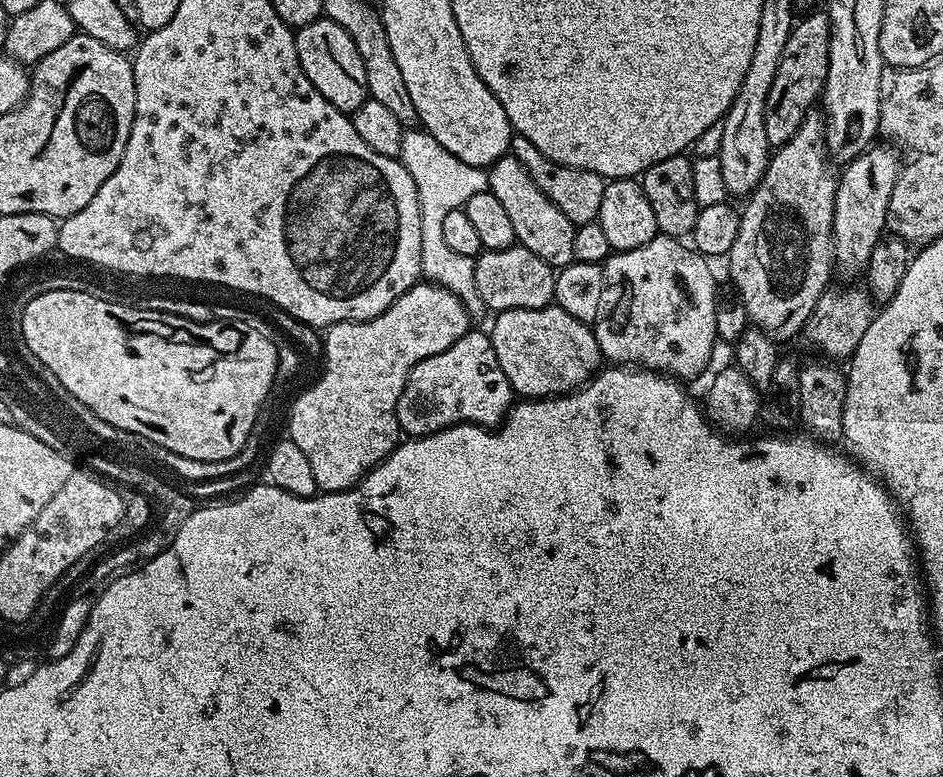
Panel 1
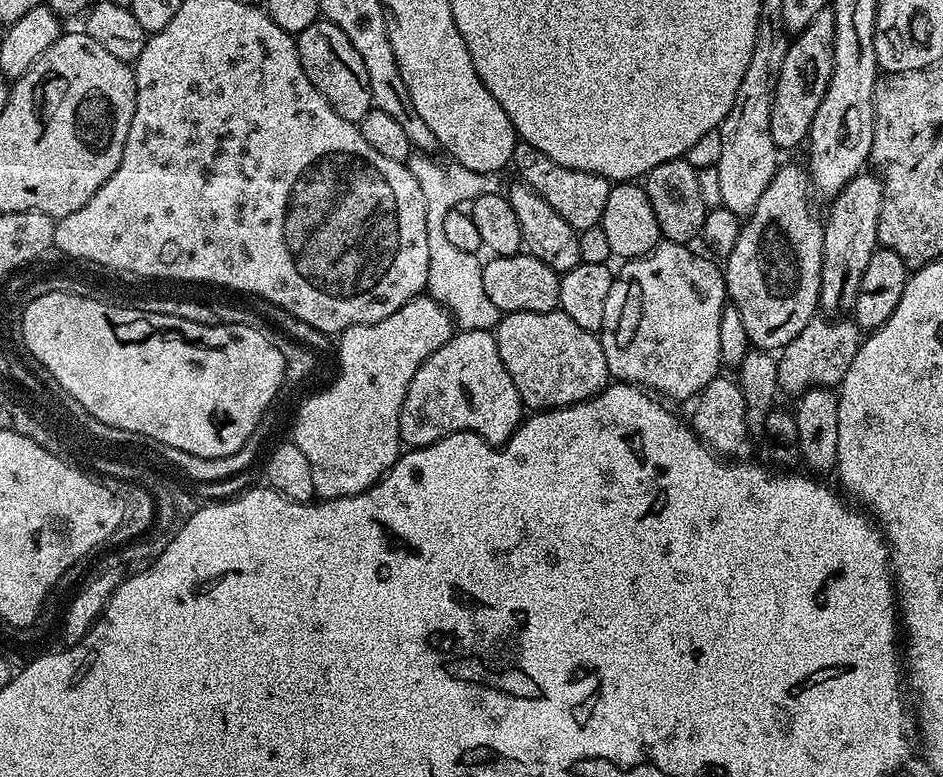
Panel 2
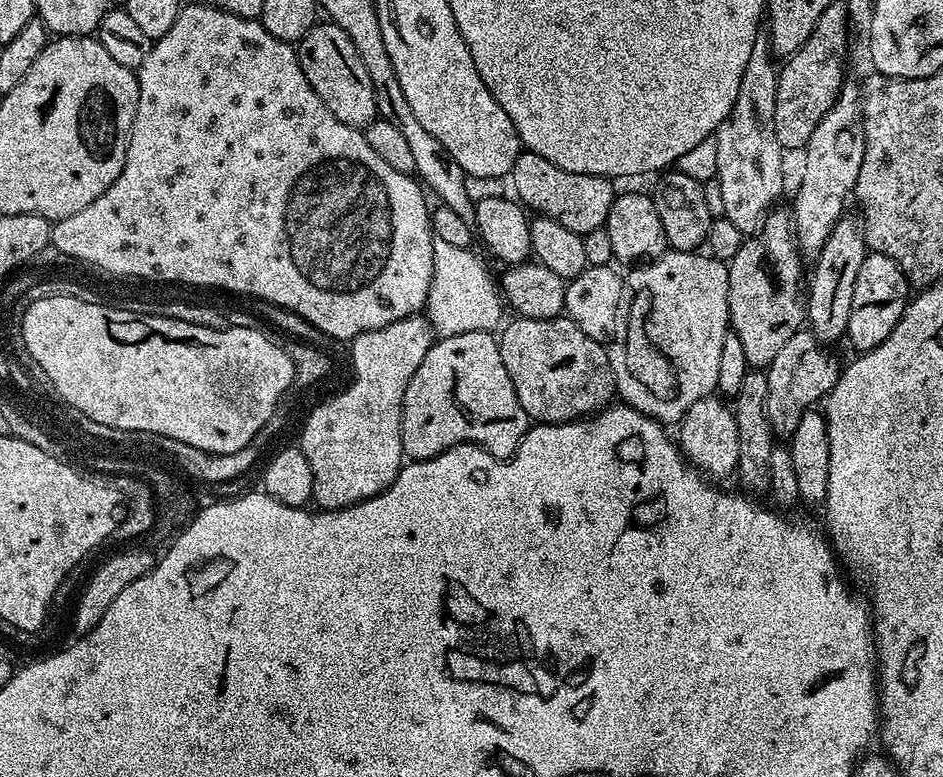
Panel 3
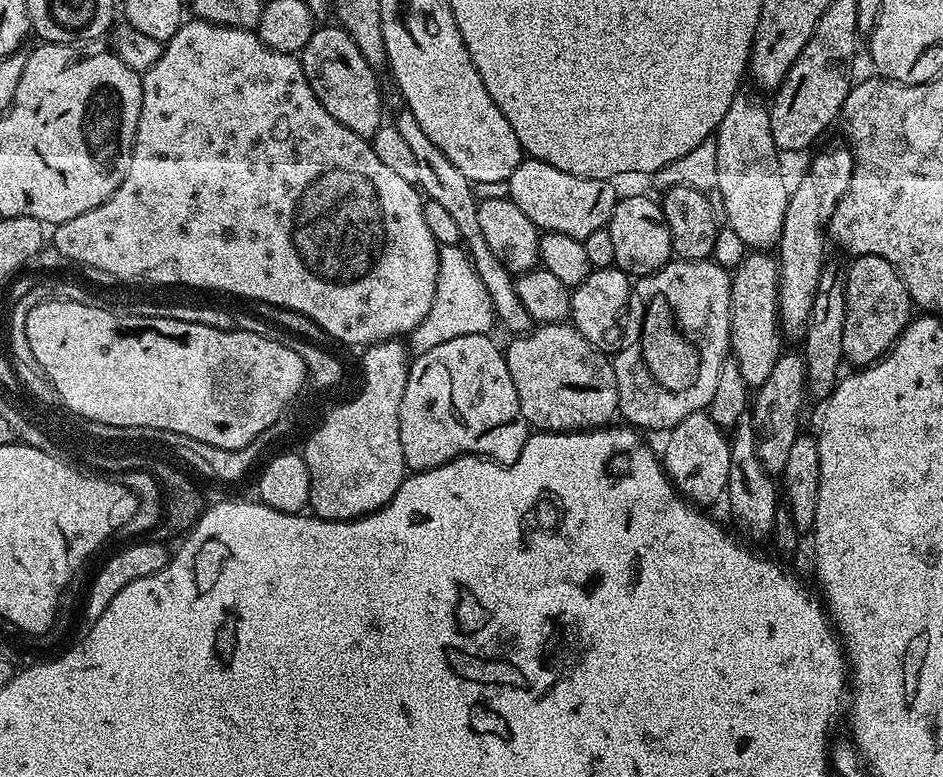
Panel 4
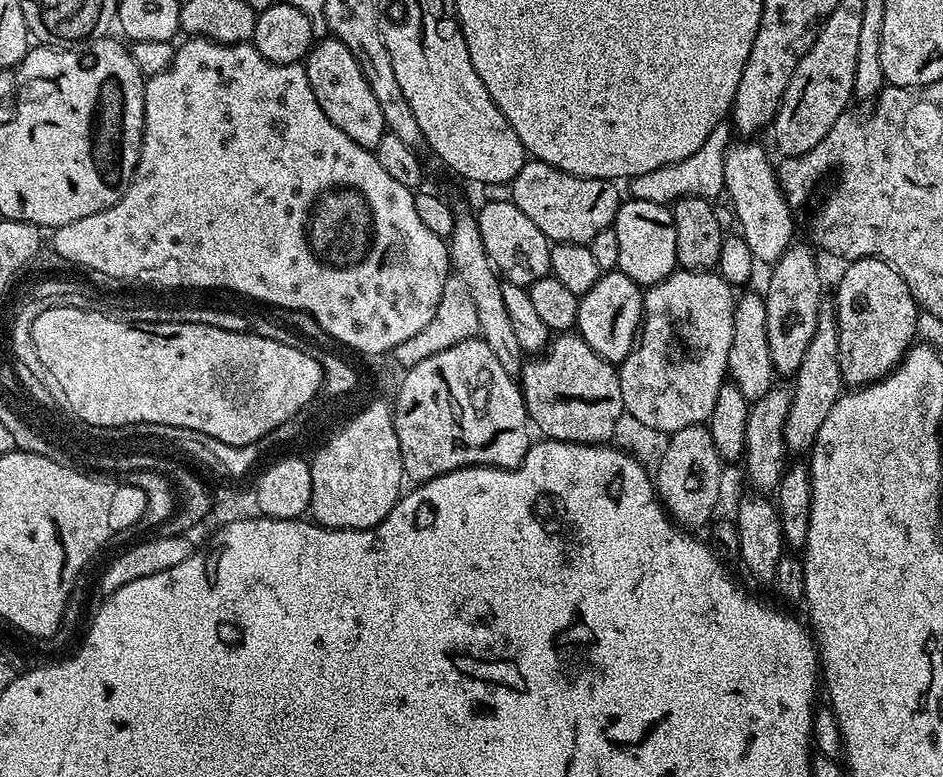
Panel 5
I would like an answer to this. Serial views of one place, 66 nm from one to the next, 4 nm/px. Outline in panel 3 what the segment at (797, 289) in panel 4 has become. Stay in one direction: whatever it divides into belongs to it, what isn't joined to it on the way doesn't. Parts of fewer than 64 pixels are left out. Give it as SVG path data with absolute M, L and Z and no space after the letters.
M846 82L834 104L823 116L822 121L810 134L808 143L802 149L804 165L800 168L800 185L796 188L796 201L790 204L792 231L796 233L796 246L805 257L814 258L822 250L830 230L845 215L844 203L855 193L858 170L862 170L864 157L864 125L860 114L860 89L857 83Z

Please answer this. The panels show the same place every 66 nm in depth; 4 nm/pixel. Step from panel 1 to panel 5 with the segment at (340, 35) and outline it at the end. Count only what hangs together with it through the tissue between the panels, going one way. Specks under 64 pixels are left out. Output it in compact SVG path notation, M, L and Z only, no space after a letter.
M335 38L317 39L303 61L303 66L306 78L310 78L310 90L314 90L318 106L322 106L322 114L326 114L326 118L330 118L330 122L334 122L334 126L346 134L346 138L358 142L358 146L376 149L386 131L382 106L378 106L374 93L370 91L370 82L366 82L358 66L358 58L350 54L346 42Z

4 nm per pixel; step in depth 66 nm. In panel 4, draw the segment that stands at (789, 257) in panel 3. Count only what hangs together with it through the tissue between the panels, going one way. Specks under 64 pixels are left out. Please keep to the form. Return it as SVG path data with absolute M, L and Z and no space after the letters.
M752 250L745 255L740 267L731 273L730 290L730 334L728 342L730 355L738 362L742 378L746 378L749 389L763 386L773 373L774 364L782 353L780 340L780 307L778 307L778 286L780 285L780 265L775 255L764 250Z

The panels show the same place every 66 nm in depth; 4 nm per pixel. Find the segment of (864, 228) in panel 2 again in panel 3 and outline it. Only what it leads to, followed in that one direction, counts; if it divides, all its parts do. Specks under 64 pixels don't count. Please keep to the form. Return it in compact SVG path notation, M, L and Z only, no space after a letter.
M841 218L830 230L830 238L814 257L812 277L806 280L806 324L824 346L843 341L850 326L850 310L854 306L854 281L858 278L864 257L870 249L864 243L864 229L849 218Z

